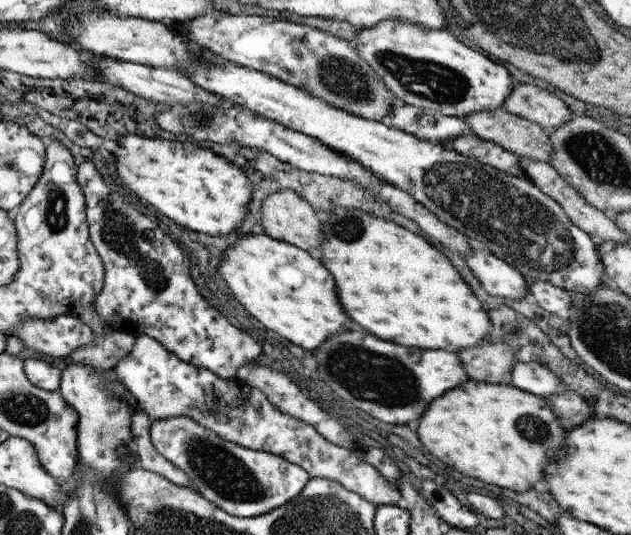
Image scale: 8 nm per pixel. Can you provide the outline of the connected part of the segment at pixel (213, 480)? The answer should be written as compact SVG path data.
M191 416L157 418L150 427L155 449L185 472L205 499L229 515L249 518L268 514L293 501L311 479L308 471L300 464L291 463L284 456L272 452L257 451L233 443L211 428L201 426Z

